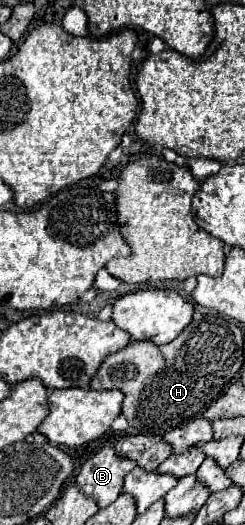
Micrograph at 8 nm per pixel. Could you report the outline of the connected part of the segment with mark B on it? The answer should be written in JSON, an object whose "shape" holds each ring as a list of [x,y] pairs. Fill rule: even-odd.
{"shape":[[[105,446],[81,466],[75,482],[87,496],[97,500],[99,508],[103,508],[117,500],[123,488],[123,478],[135,466],[133,460],[117,456],[113,446]]]}

